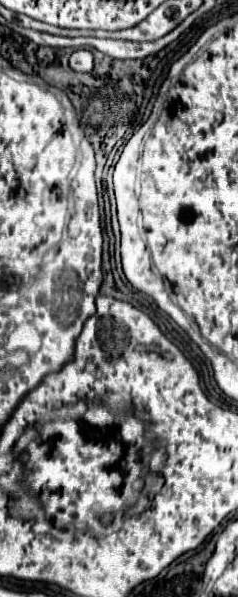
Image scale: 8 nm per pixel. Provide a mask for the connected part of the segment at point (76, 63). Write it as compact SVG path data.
M76 50L70 56L70 68L76 72L90 72L94 68L94 58L92 52L88 50Z

